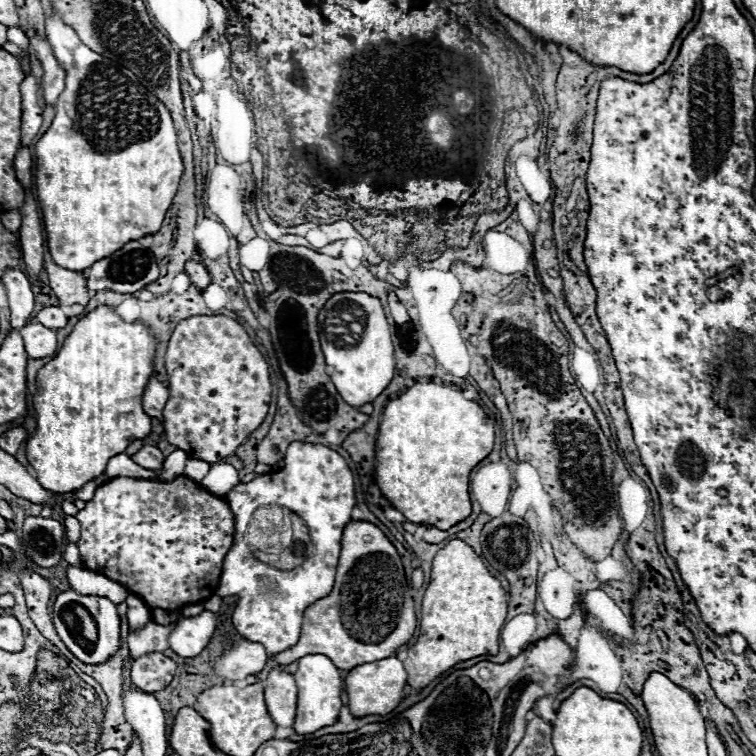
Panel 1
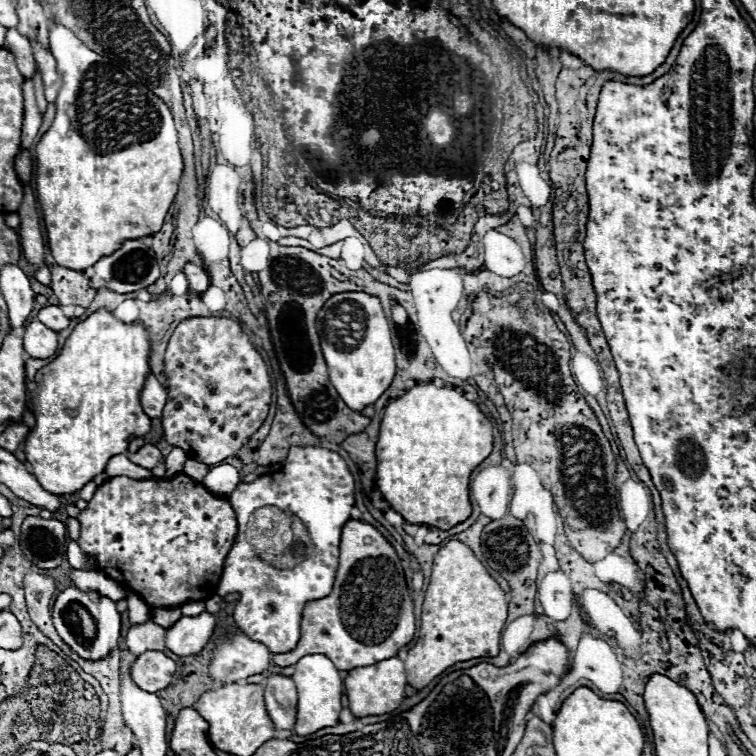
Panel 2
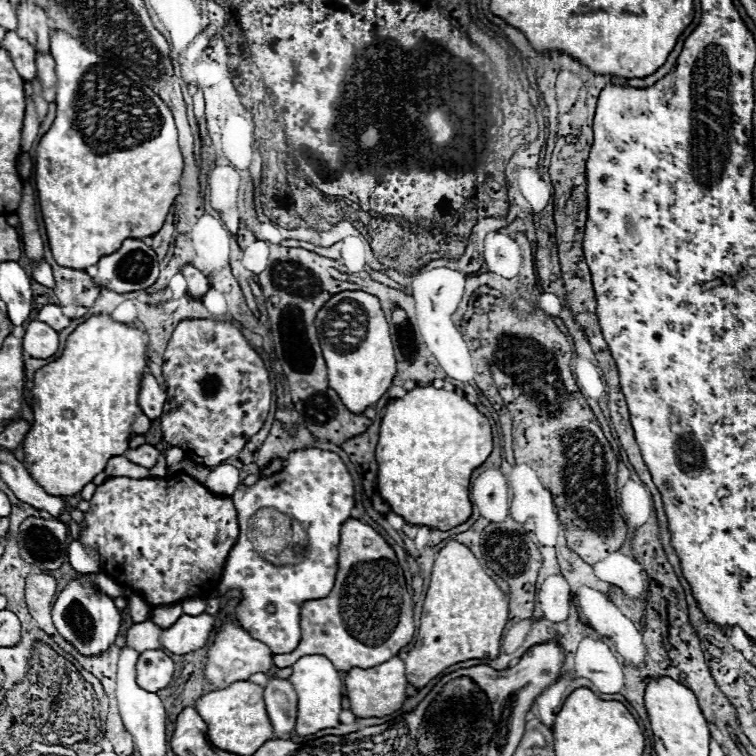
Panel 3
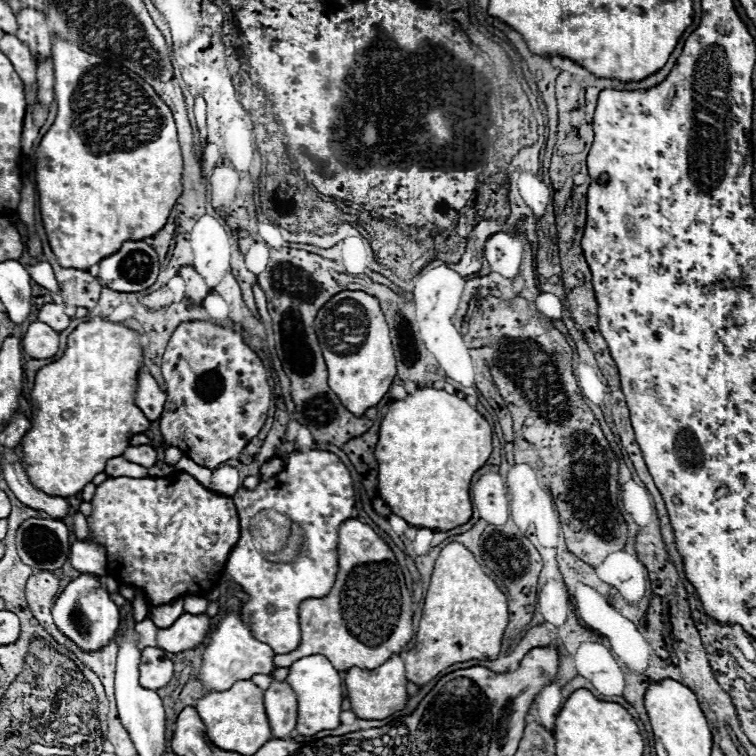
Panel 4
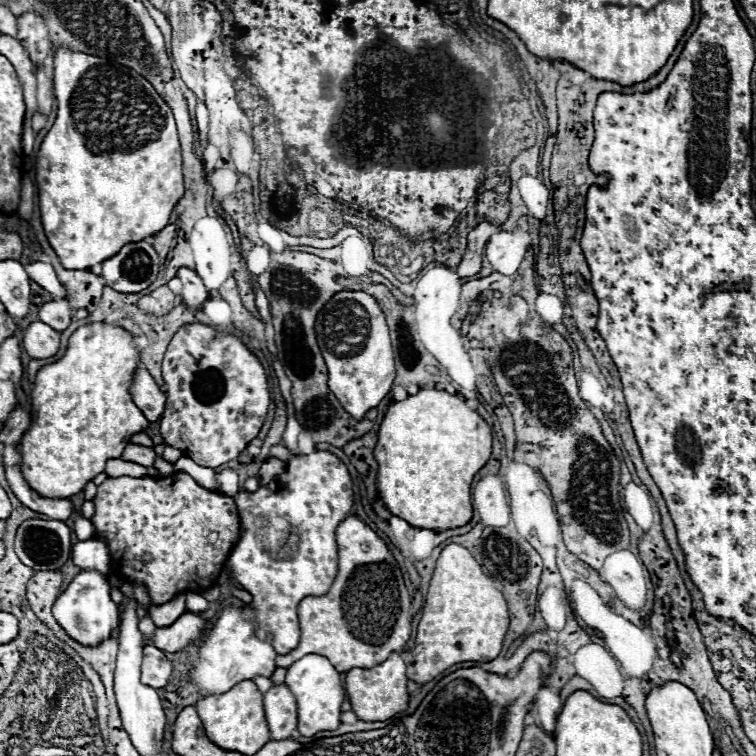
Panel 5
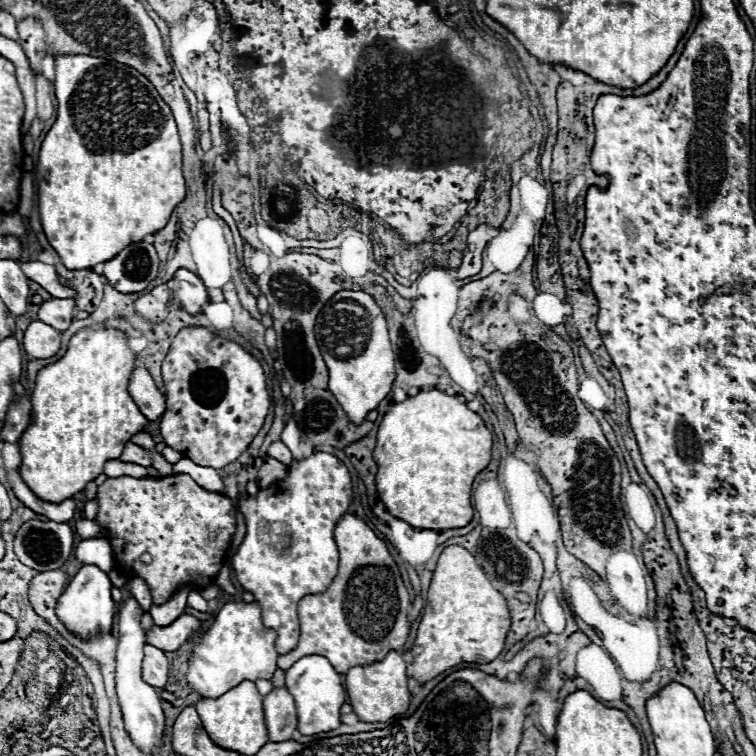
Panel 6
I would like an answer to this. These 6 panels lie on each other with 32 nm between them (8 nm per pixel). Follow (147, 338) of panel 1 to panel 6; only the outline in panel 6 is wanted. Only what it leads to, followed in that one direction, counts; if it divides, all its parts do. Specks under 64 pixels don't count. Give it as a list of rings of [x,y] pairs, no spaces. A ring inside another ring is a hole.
[[[94,324],[94,326],[88,326],[88,328],[78,330],[78,334],[74,334],[74,336],[70,338],[70,344],[68,344],[66,354],[64,354],[58,362],[54,362],[54,364],[50,364],[50,366],[44,366],[44,368],[38,372],[38,376],[36,376],[36,386],[34,386],[34,392],[32,392],[32,422],[30,422],[30,426],[26,428],[26,432],[22,434],[22,438],[20,438],[20,452],[22,452],[20,474],[22,474],[24,482],[28,484],[28,488],[30,488],[38,498],[48,500],[48,502],[62,502],[62,500],[68,500],[68,498],[72,498],[74,494],[82,492],[88,482],[92,482],[98,474],[102,474],[104,464],[106,464],[108,460],[120,458],[122,446],[126,446],[126,442],[128,442],[134,434],[138,434],[138,432],[142,432],[142,430],[146,428],[146,424],[148,424],[146,416],[138,410],[138,406],[134,404],[132,396],[128,394],[130,374],[132,374],[134,366],[136,366],[136,354],[134,354],[134,352],[130,350],[130,346],[128,346],[128,336],[126,336],[122,330],[102,328],[100,324]]]

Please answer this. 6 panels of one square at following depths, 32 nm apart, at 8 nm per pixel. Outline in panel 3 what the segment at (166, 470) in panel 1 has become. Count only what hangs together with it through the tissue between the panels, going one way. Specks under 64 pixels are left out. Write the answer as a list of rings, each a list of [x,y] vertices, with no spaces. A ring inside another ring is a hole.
[[[170,448],[170,452],[166,454],[166,464],[168,464],[168,476],[170,474],[176,474],[178,470],[182,470],[180,468],[180,462],[186,458],[186,454],[180,450],[180,448]]]

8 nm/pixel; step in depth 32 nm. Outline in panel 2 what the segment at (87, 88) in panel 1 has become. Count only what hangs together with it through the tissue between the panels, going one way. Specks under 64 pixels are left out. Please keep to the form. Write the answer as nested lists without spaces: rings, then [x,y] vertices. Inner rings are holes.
[[[58,22],[48,26],[48,34],[50,50],[62,72],[62,90],[56,100],[56,118],[36,144],[36,192],[54,260],[70,270],[86,270],[100,258],[114,254],[122,242],[156,234],[162,228],[164,216],[178,192],[182,156],[168,106],[134,72],[92,52],[72,30]]]

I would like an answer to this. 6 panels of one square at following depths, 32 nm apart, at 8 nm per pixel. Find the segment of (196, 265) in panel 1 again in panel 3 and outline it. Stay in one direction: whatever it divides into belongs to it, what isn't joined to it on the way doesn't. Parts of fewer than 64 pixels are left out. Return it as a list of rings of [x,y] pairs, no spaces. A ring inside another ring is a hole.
[[[186,264],[186,266],[182,268],[182,274],[184,274],[186,282],[188,282],[188,294],[190,294],[190,296],[202,298],[202,294],[206,294],[206,290],[210,288],[210,286],[208,286],[208,278],[206,278],[196,266]]]

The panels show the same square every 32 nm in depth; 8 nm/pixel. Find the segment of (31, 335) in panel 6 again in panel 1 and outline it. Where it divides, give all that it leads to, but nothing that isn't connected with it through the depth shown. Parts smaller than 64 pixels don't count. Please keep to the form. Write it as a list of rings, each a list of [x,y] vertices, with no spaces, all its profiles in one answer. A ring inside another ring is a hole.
[[[26,324],[20,334],[30,358],[46,358],[56,352],[56,330],[52,328],[42,324]]]

